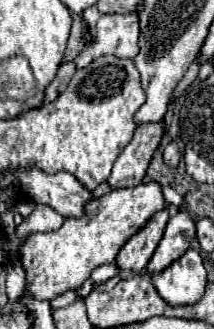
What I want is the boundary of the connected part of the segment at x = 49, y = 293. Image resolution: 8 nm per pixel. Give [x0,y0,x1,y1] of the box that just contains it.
[21,181,167,301]

